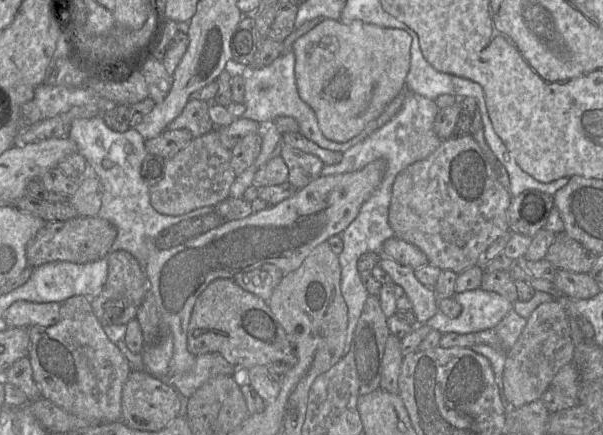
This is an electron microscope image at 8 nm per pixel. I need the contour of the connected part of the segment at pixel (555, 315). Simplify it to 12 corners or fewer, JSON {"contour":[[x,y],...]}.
{"contour":[[540,304],[505,355],[507,406],[539,399],[572,363],[569,315]]}

